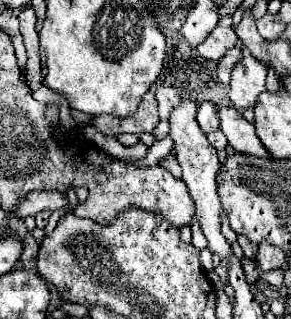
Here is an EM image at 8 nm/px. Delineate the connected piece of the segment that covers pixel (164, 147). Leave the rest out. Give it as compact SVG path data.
M167 136L163 140L157 140L149 146L147 150L147 156L141 158L141 160L125 160L129 164L135 164L135 166L153 166L157 164L161 158L165 158L169 152L173 150L173 140L169 140Z

